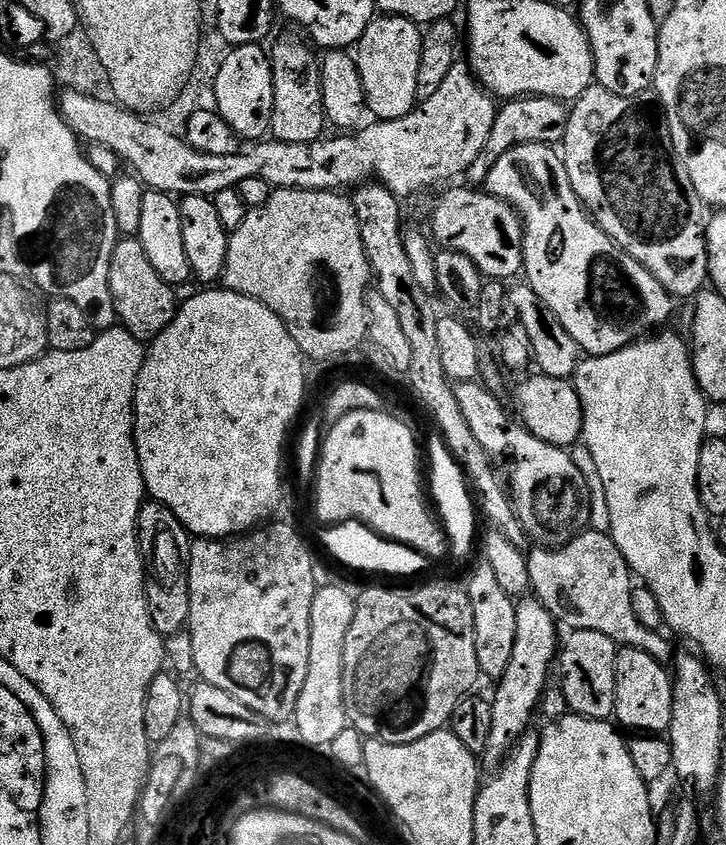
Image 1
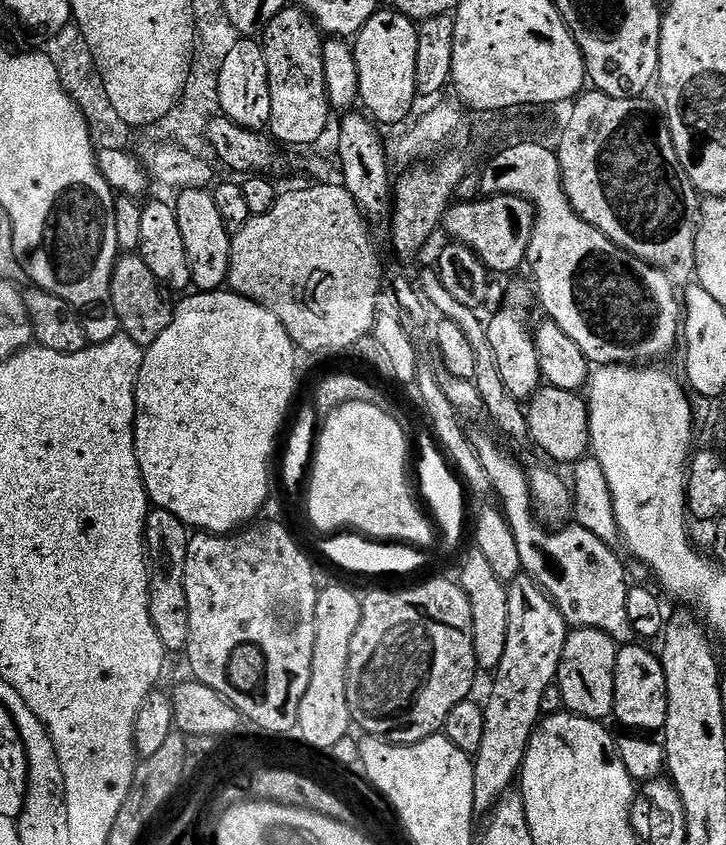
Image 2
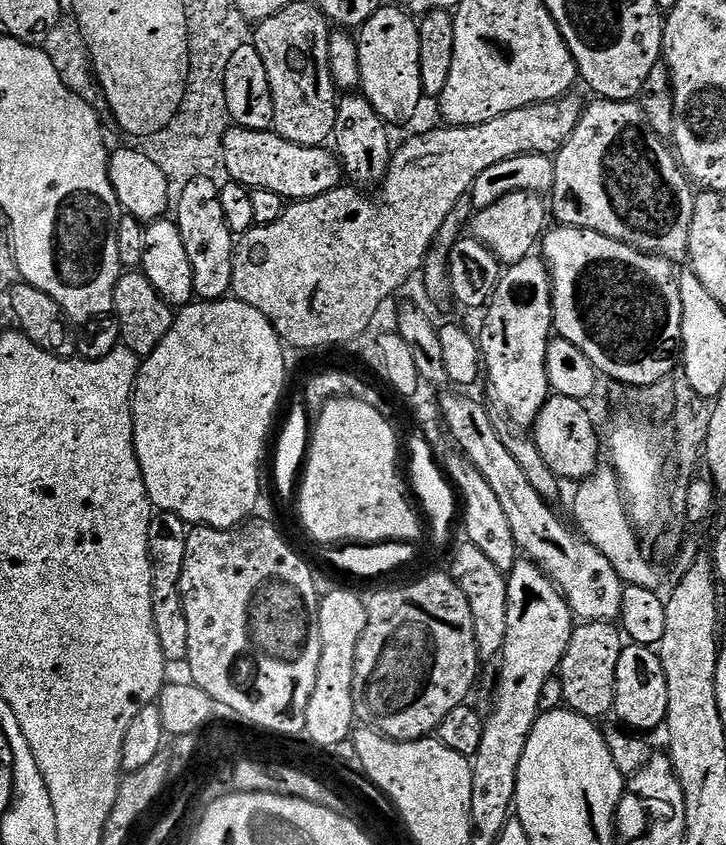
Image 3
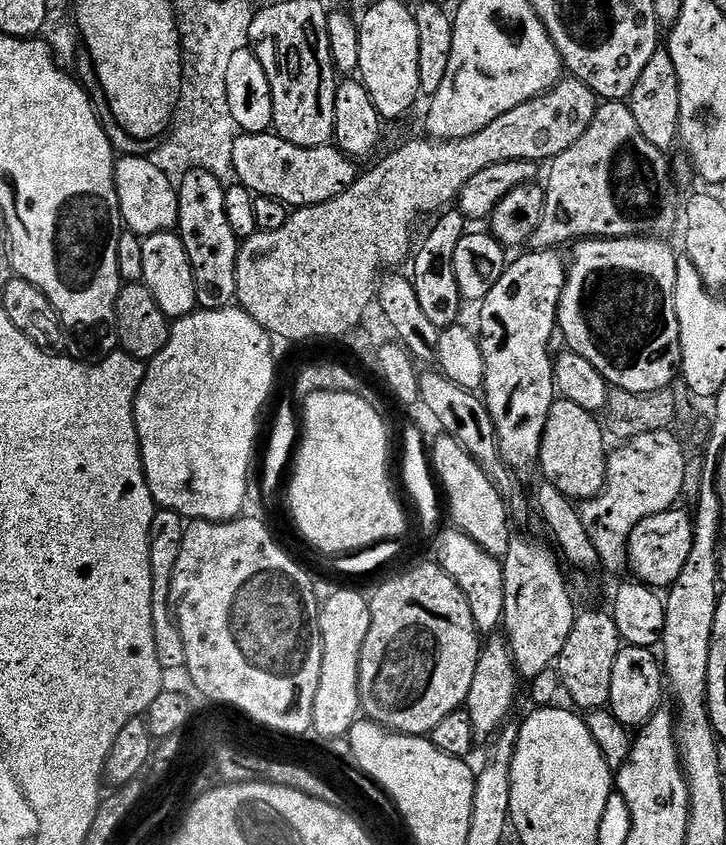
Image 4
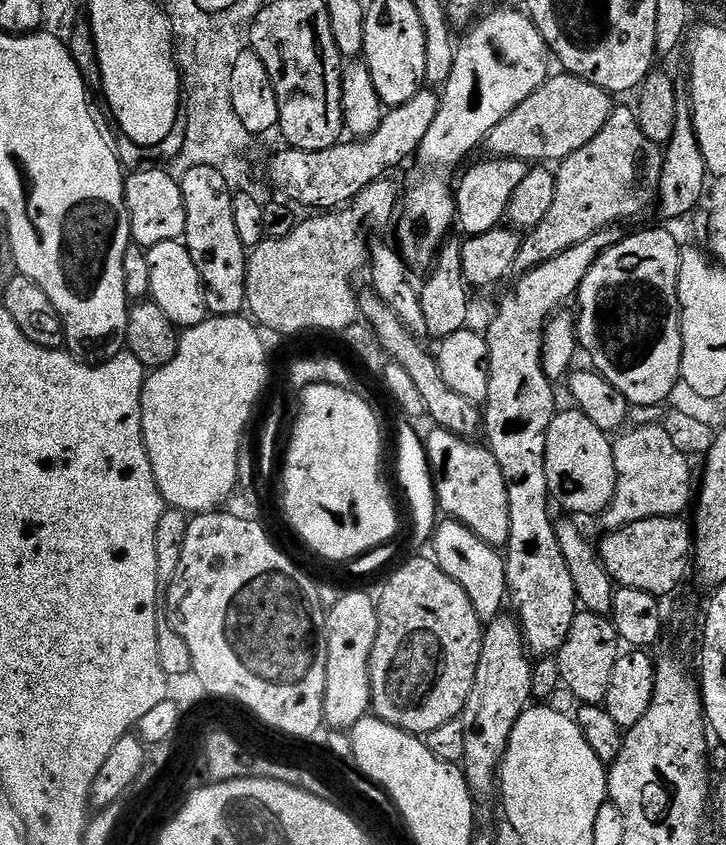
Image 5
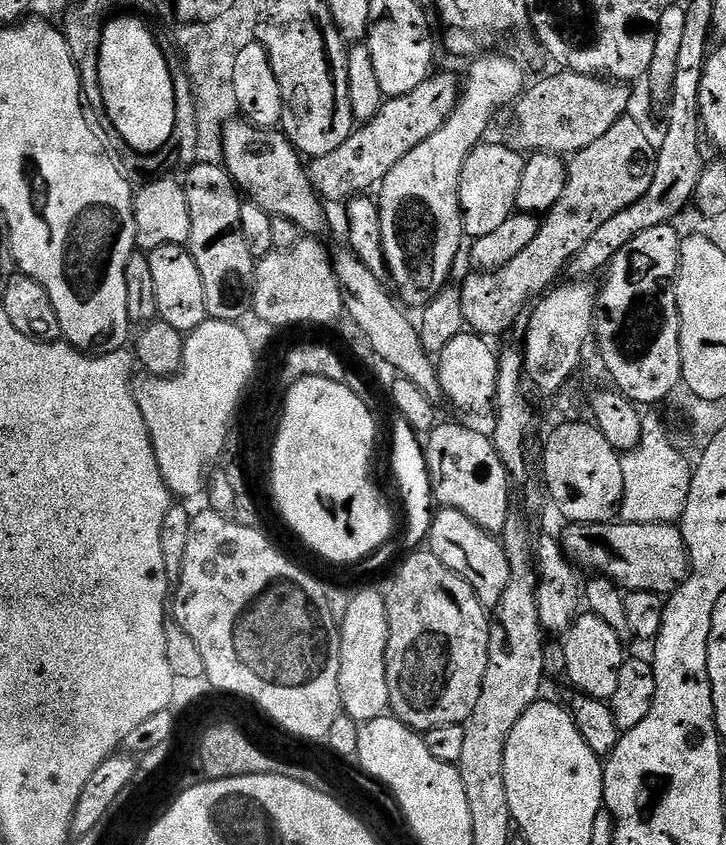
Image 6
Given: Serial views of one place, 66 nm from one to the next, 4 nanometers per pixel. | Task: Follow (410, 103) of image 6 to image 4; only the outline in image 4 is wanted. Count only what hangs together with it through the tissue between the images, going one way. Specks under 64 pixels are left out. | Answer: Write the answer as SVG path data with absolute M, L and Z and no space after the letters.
M271 131L237 136L232 165L237 181L253 194L278 198L293 210L330 202L340 194L346 194L358 177L357 161L339 148L328 144L317 148L294 146L294 142L286 142Z

